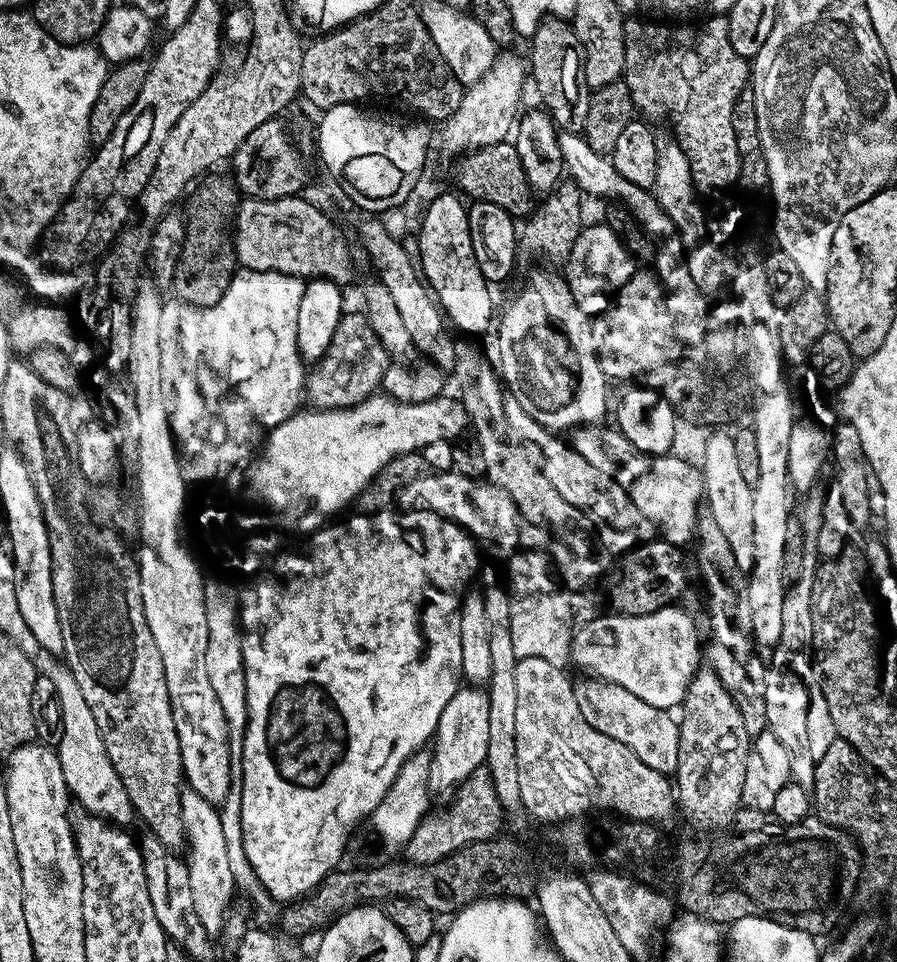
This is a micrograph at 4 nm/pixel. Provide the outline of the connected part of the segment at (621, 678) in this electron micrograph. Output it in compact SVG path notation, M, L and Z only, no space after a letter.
M671 604L652 613L627 616L618 612L600 616L575 629L571 643L571 663L595 679L620 685L636 698L664 711L677 709L683 704L685 695L695 674L702 664L702 640L693 618L681 608Z

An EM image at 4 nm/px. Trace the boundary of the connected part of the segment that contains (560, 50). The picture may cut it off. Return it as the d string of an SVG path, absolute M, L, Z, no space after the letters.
M545 18L530 38L530 80L536 83L543 107L560 132L583 133L590 89L584 82L584 51L571 23L564 18Z

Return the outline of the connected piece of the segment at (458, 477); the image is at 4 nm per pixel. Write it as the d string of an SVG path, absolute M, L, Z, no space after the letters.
M455 470L429 471L426 476L414 478L410 486L400 491L398 504L401 509L409 512L433 512L442 518L453 520L477 541L489 540L500 548L508 548L507 550L544 550L550 544L548 529L528 522L505 490L489 484L484 478L473 478Z

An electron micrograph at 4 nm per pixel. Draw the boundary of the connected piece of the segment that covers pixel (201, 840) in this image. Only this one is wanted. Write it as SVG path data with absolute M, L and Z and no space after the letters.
M185 787L180 794L182 806L182 826L186 841L186 863L190 874L190 890L194 897L194 907L198 913L198 922L206 926L209 938L224 928L224 919L228 916L228 907L232 896L237 895L234 874L230 874L230 850L226 850L226 834L222 832L222 822L217 805L206 802L193 788Z

